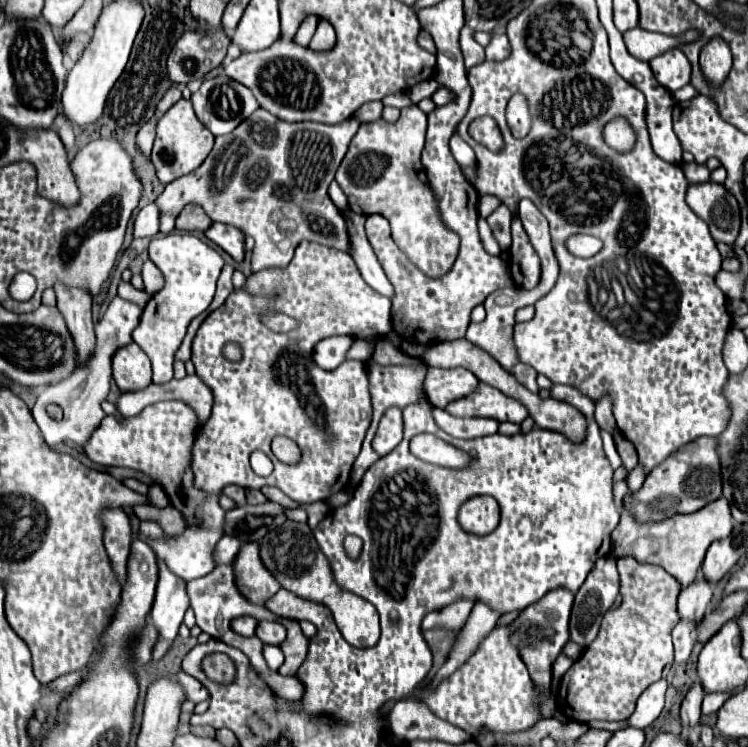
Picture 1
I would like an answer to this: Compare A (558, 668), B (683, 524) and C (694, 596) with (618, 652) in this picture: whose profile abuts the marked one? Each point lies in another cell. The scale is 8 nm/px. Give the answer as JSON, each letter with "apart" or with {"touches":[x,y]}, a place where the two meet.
{"A":{"touches":[566,671]},"B":{"touches":[655,565]},"C":{"touches":[676,605]}}

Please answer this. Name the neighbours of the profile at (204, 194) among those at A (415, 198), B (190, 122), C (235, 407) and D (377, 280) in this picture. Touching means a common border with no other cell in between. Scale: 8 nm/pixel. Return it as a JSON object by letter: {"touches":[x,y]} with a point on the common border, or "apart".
{"A":{"touches":[346,151]},"B":{"touches":[196,167]},"C":{"touches":[294,251]},"D":{"touches":[347,232]}}

